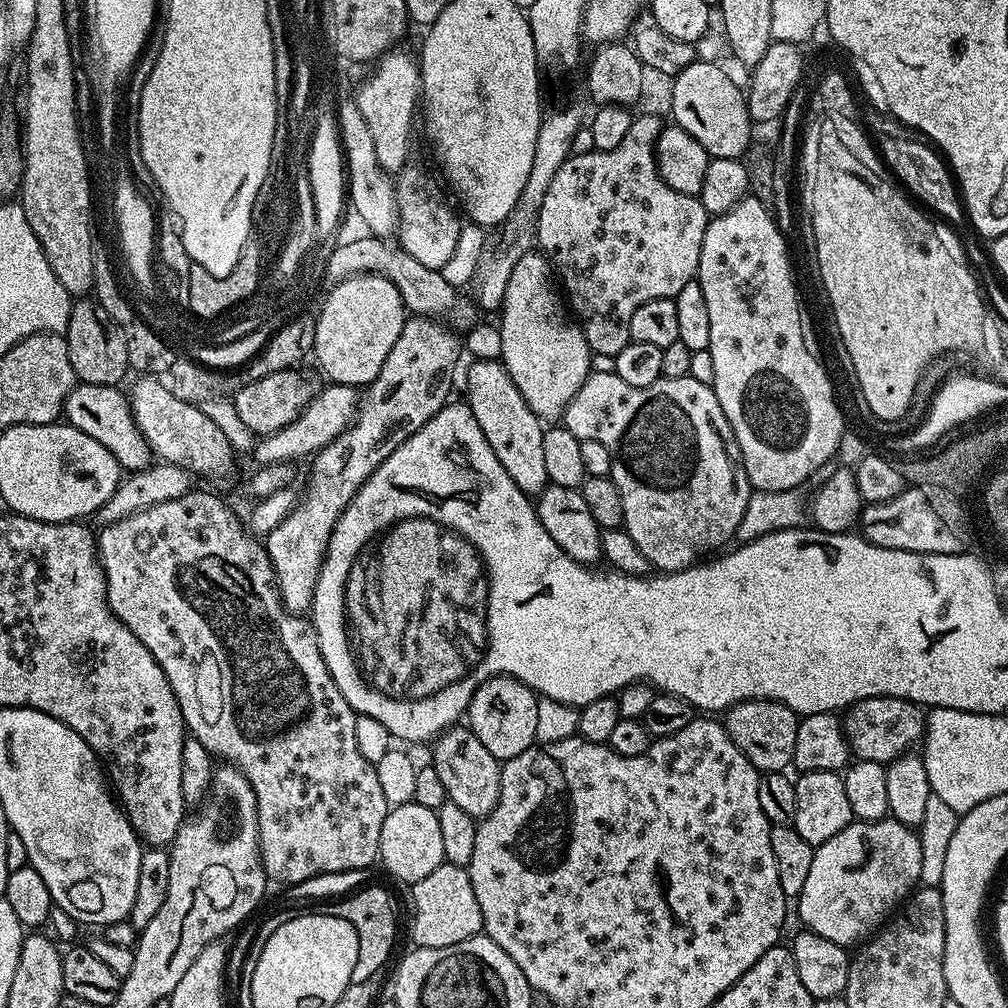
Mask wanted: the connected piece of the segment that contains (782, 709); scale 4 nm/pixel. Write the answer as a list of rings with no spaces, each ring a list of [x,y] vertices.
[[[747,700],[727,709],[726,727],[730,738],[761,773],[784,772],[792,764],[794,738],[798,738],[798,713],[777,700]]]

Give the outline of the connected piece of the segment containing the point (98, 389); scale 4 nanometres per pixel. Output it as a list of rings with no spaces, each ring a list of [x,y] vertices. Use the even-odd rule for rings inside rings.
[[[77,383],[72,393],[66,398],[63,419],[73,424],[78,430],[90,434],[94,442],[102,442],[110,454],[120,464],[125,473],[140,472],[153,463],[152,448],[147,444],[138,426],[136,425],[129,397],[115,384],[110,386],[94,386],[93,384]]]

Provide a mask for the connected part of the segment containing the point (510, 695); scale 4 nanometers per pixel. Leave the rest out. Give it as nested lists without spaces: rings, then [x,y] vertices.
[[[491,676],[474,694],[466,713],[467,727],[490,750],[490,754],[503,762],[522,754],[522,750],[537,743],[535,731],[538,723],[539,699],[532,691],[513,676]]]

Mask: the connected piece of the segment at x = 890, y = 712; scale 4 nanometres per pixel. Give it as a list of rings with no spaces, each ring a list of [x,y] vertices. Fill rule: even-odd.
[[[875,696],[853,704],[843,713],[842,723],[851,755],[856,760],[869,760],[887,766],[905,752],[913,751],[923,741],[926,712],[912,700]]]

